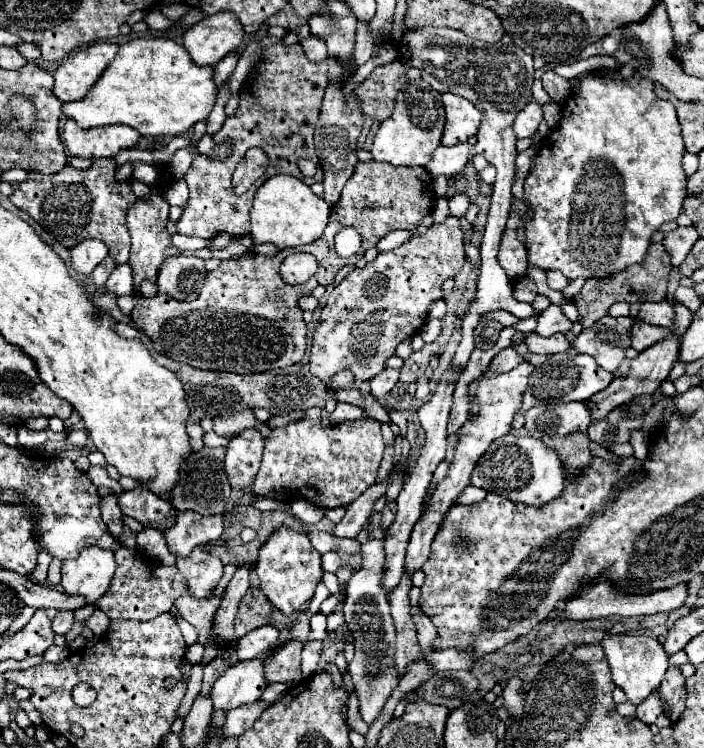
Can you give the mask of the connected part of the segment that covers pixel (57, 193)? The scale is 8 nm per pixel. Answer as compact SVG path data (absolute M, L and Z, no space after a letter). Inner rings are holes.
M98 158L86 170L76 170L70 164L64 166L56 174L40 174L36 170L30 170L28 178L20 184L18 190L14 190L10 200L16 208L28 212L50 236L54 236L66 248L74 248L76 244L80 244L86 238L102 240L108 246L108 256L116 260L116 266L120 266L120 264L126 264L128 256L130 256L130 236L128 236L128 228L126 228L126 210L138 198L132 192L130 180L116 182L116 170L118 170L118 164L114 158Z

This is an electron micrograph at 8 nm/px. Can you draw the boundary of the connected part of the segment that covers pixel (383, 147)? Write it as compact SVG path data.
M408 82L402 90L398 90L396 106L392 116L388 116L372 142L372 158L380 162L388 162L392 166L426 166L434 154L434 150L440 146L444 126L446 126L446 114L442 104L442 94L436 90L420 90L416 88L416 82Z

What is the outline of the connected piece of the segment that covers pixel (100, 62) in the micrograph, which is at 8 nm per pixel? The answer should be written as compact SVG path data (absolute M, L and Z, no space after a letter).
M96 42L70 54L54 72L54 94L62 102L82 100L116 54L118 44L112 42Z

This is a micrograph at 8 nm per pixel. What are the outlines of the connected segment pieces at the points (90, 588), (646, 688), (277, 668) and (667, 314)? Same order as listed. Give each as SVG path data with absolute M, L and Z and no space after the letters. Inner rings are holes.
M84 548L76 560L62 564L62 588L70 596L84 596L86 604L100 600L114 578L116 560L112 550Z
M606 632L602 638L602 648L606 652L606 660L612 670L612 680L616 686L620 686L626 692L626 698L634 706L642 703L642 700L660 686L664 680L664 672L668 668L668 654L664 652L662 644L650 636L634 636L634 634L614 634Z
M286 642L272 650L272 654L264 660L264 678L268 684L284 682L288 686L300 682L300 652L302 642Z
M644 302L642 304L642 320L657 326L666 326L674 331L674 308L664 302Z

